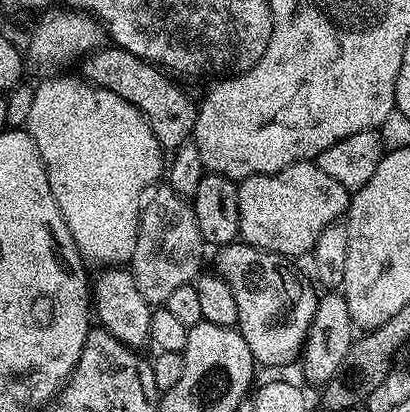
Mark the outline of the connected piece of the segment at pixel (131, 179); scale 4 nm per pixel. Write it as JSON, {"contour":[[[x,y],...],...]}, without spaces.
{"contour":[[[63,74],[50,75],[45,78],[42,84],[40,82],[36,85],[31,98],[31,114],[29,115],[27,131],[43,158],[47,178],[51,182],[51,194],[55,194],[55,202],[59,202],[59,210],[67,222],[67,230],[71,230],[71,238],[75,238],[75,246],[81,251],[82,260],[90,265],[97,264],[96,266],[121,266],[133,259],[133,251],[137,241],[137,227],[141,217],[141,195],[143,190],[149,184],[158,183],[162,179],[163,160],[161,164],[161,155],[163,155],[163,149],[161,143],[155,138],[151,126],[143,118],[143,114],[135,106],[131,106],[131,102],[119,98],[119,94],[115,94],[111,90],[99,88],[96,84],[89,83],[80,75],[77,75],[78,77],[61,75]]]}

